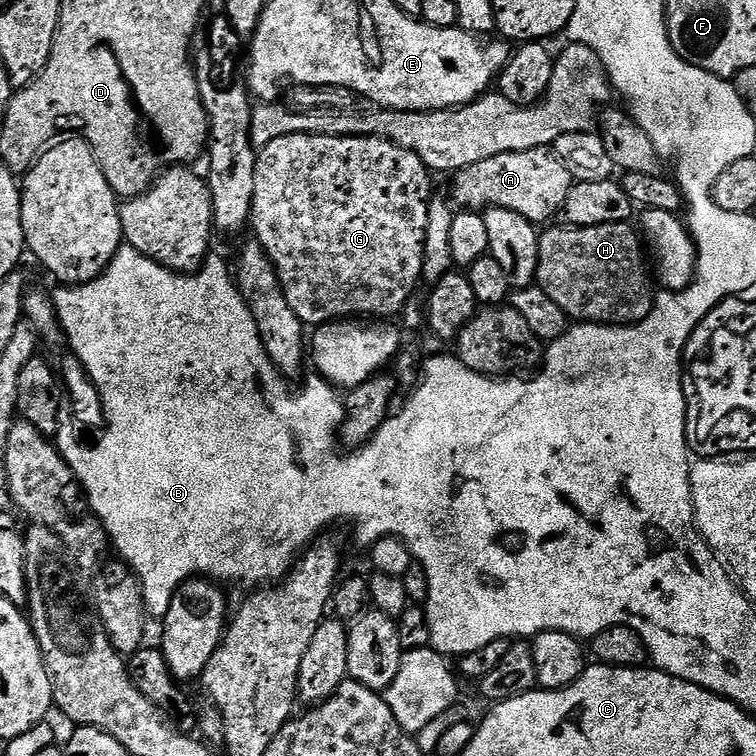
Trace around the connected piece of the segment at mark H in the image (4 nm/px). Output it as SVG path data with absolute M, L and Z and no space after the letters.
M628 222L599 224L585 228L559 227L548 228L545 232L543 229L539 233L540 245L538 246L535 287L543 290L550 298L550 302L558 302L558 306L562 306L564 313L576 322L631 326L644 321L652 313L654 280L650 275L649 265L646 263L641 233Z

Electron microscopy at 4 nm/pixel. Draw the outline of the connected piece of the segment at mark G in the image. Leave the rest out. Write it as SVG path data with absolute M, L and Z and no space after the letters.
M290 134L286 138L274 138L274 142L257 151L250 228L256 231L255 243L263 248L278 274L286 302L290 302L290 310L298 314L304 325L319 326L345 318L392 318L402 312L404 304L416 292L416 283L421 283L424 274L424 239L428 229L428 206L433 199L431 178L430 170L416 152L406 150L399 143L386 142L373 136Z

